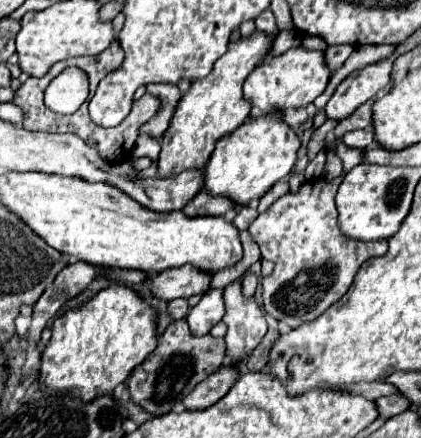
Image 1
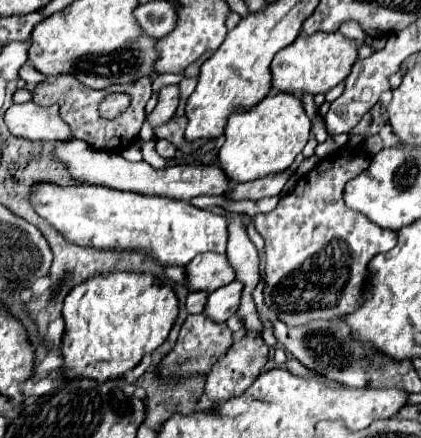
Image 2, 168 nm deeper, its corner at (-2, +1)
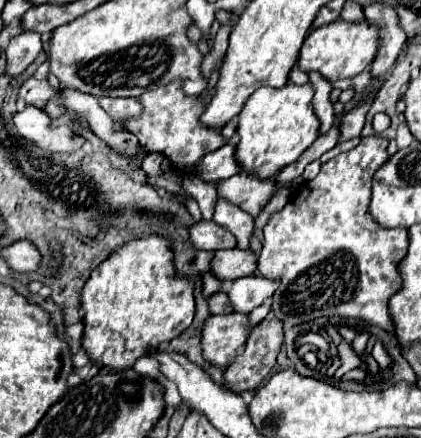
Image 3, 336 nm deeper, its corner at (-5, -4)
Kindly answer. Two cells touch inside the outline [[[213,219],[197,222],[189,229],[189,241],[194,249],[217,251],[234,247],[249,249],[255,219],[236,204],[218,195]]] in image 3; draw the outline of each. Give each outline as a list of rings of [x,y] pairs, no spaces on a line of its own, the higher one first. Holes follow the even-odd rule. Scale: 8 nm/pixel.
[[[218,195],[214,207],[213,221],[225,226],[237,239],[237,247],[242,250],[249,249],[250,237],[254,233],[255,219],[241,210],[236,204]]]
[[[206,219],[197,222],[189,229],[189,241],[194,249],[203,251],[217,251],[237,247],[237,239],[226,228],[220,226],[211,219],[209,222]]]

